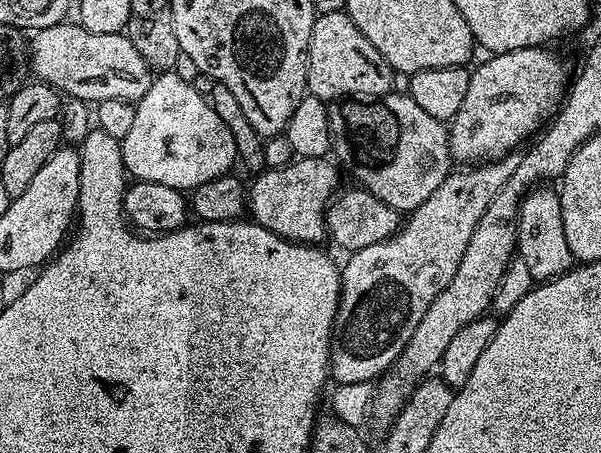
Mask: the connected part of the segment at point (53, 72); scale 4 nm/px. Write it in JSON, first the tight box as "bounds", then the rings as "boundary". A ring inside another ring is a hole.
{"bounds":[27,23,155,103],"boundary":[[[62,23],[52,25],[46,29],[36,30],[32,34],[31,40],[27,45],[27,65],[33,68],[33,77],[38,81],[52,85],[54,89],[60,91],[66,98],[78,97],[80,101],[86,103],[96,103],[107,99],[123,99],[124,101],[138,102],[151,87],[155,76],[154,70],[150,69],[149,64],[135,51],[135,43],[125,33],[112,33],[111,35],[99,35],[87,31],[79,23]]]}

